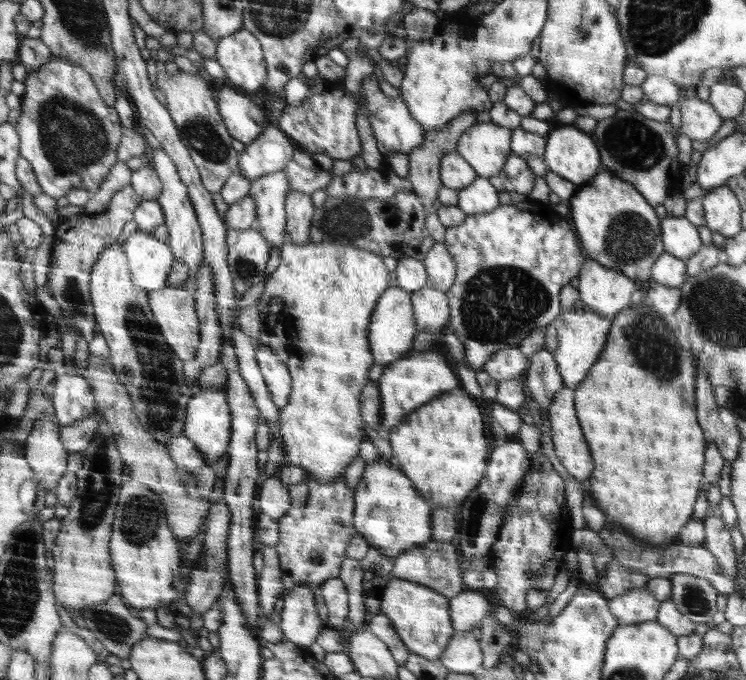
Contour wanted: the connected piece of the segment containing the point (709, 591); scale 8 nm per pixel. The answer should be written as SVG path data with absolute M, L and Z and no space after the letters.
M690 574L673 575L671 583L672 601L684 616L690 617L696 624L710 622L716 612L716 590L708 584L708 579Z

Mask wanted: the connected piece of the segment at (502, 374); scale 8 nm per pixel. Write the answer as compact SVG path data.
M506 348L496 352L483 366L492 380L505 381L521 379L527 370L529 359L520 352L519 348Z

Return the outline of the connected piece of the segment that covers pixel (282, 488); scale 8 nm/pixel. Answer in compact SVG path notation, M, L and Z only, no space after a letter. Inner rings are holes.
M276 476L262 481L256 500L260 513L276 520L283 518L291 509L287 487Z

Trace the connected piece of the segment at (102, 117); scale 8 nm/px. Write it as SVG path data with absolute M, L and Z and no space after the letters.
M55 58L40 70L32 71L26 79L25 86L23 108L20 110L22 114L16 127L22 135L22 154L33 164L42 191L55 199L67 197L76 189L95 193L112 166L118 162L116 148L122 134L116 110L102 102L102 94L96 92L96 84L91 79L91 74L84 72L80 65L69 60Z

